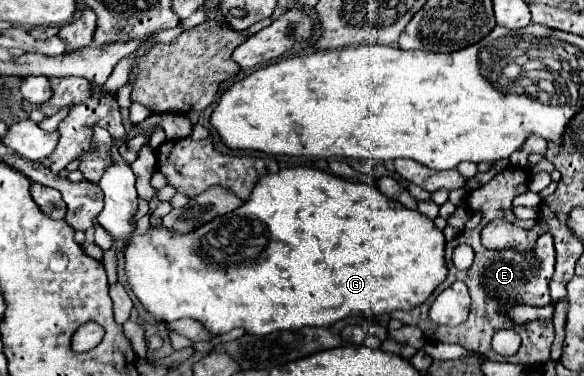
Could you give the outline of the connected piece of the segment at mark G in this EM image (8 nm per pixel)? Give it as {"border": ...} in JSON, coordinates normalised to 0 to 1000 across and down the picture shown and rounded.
{"border":[[[497,444],[485,447],[473,465],[459,465],[449,471],[432,513],[428,529],[408,551],[404,561],[370,577],[366,588],[360,588],[356,598],[346,598],[342,609],[329,614],[325,625],[298,625],[281,614],[277,604],[257,609],[250,625],[240,630],[226,630],[219,641],[216,657],[216,726],[219,726],[219,747],[226,774],[233,779],[233,790],[243,801],[243,811],[274,854],[281,859],[295,859],[305,854],[312,843],[325,843],[336,854],[346,854],[353,864],[356,880],[380,891],[390,886],[404,870],[418,870],[425,886],[435,891],[455,891],[466,880],[486,880],[486,875],[517,875],[524,864],[534,870],[562,870],[582,848],[592,843],[647,843],[658,832],[671,832],[671,827],[702,827],[716,811],[723,811],[740,774],[764,742],[767,731],[767,710],[764,710],[764,689],[760,689],[760,620],[753,609],[747,609],[747,598],[719,572],[716,561],[695,556],[692,545],[685,545],[675,529],[664,529],[658,513],[647,508],[647,497],[637,492],[623,492],[623,487],[606,487],[606,481],[592,481],[586,471],[575,471],[568,460],[555,460],[555,455],[534,444]]]}

